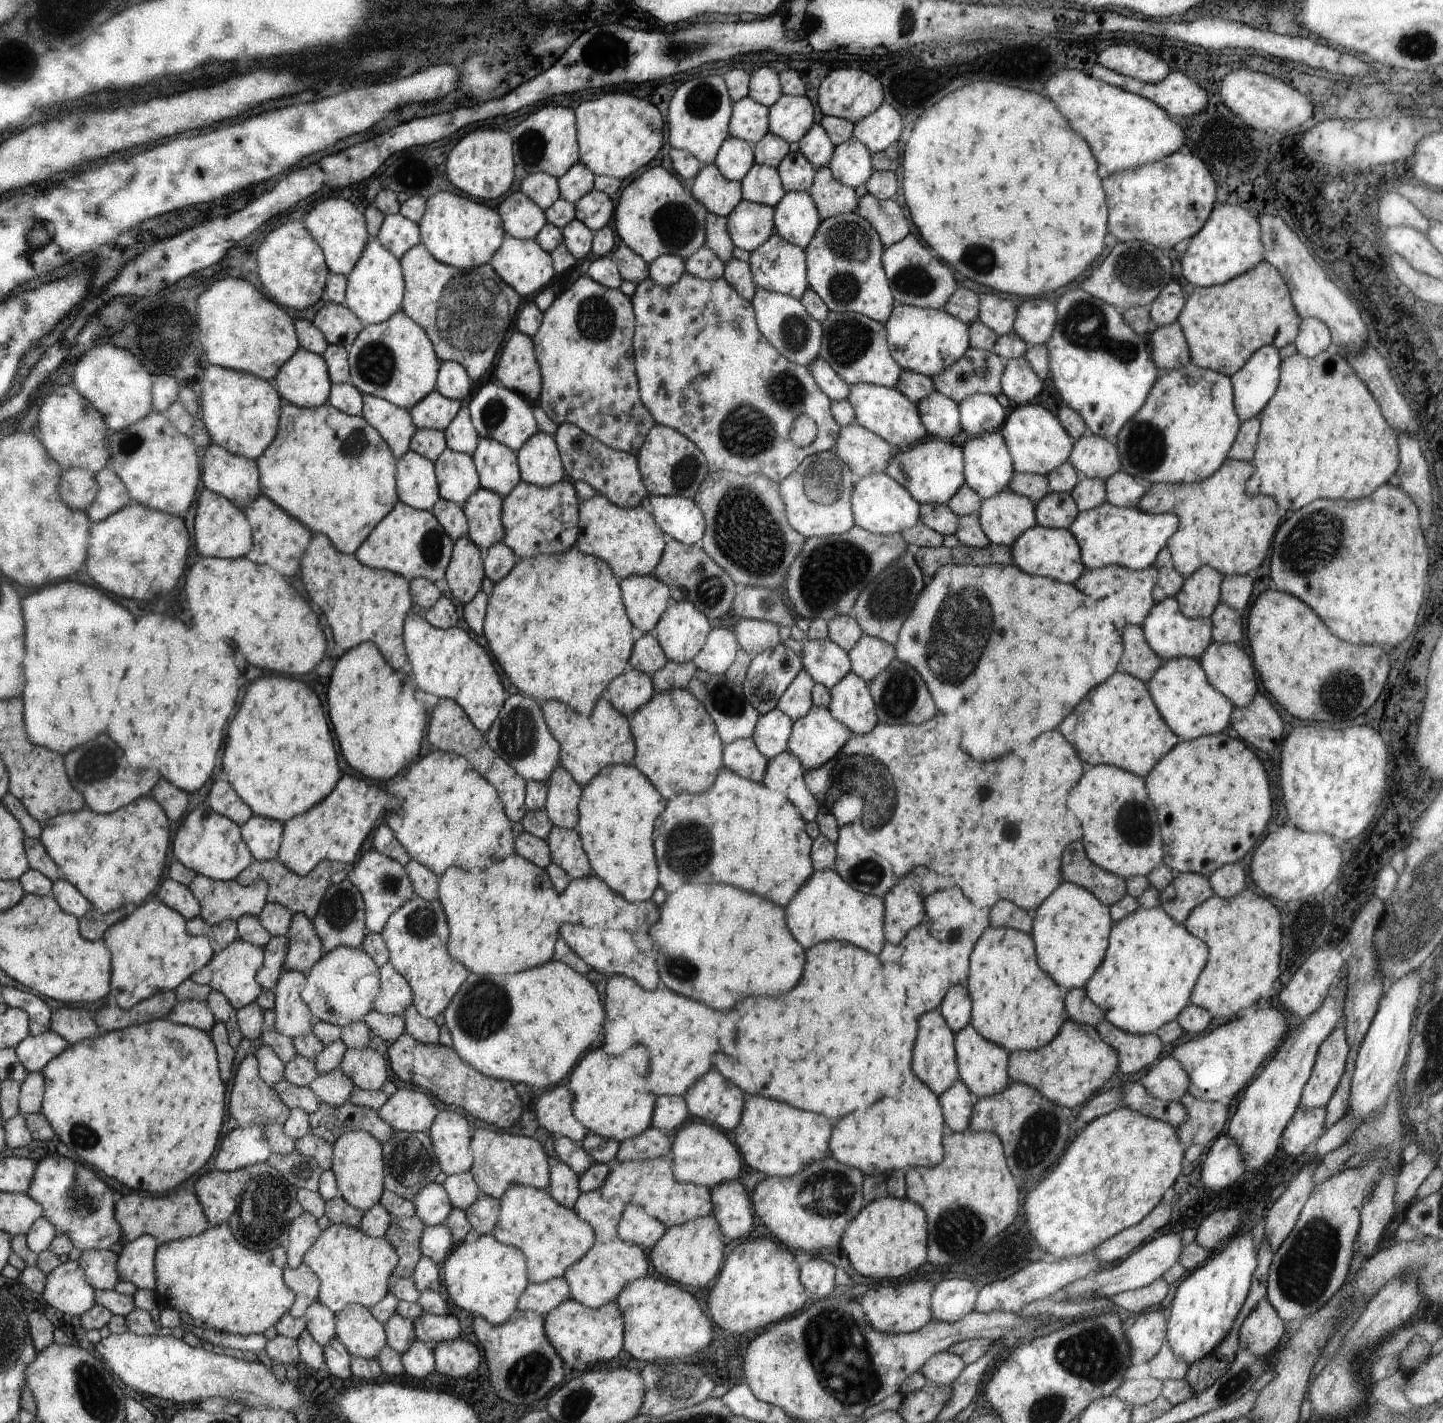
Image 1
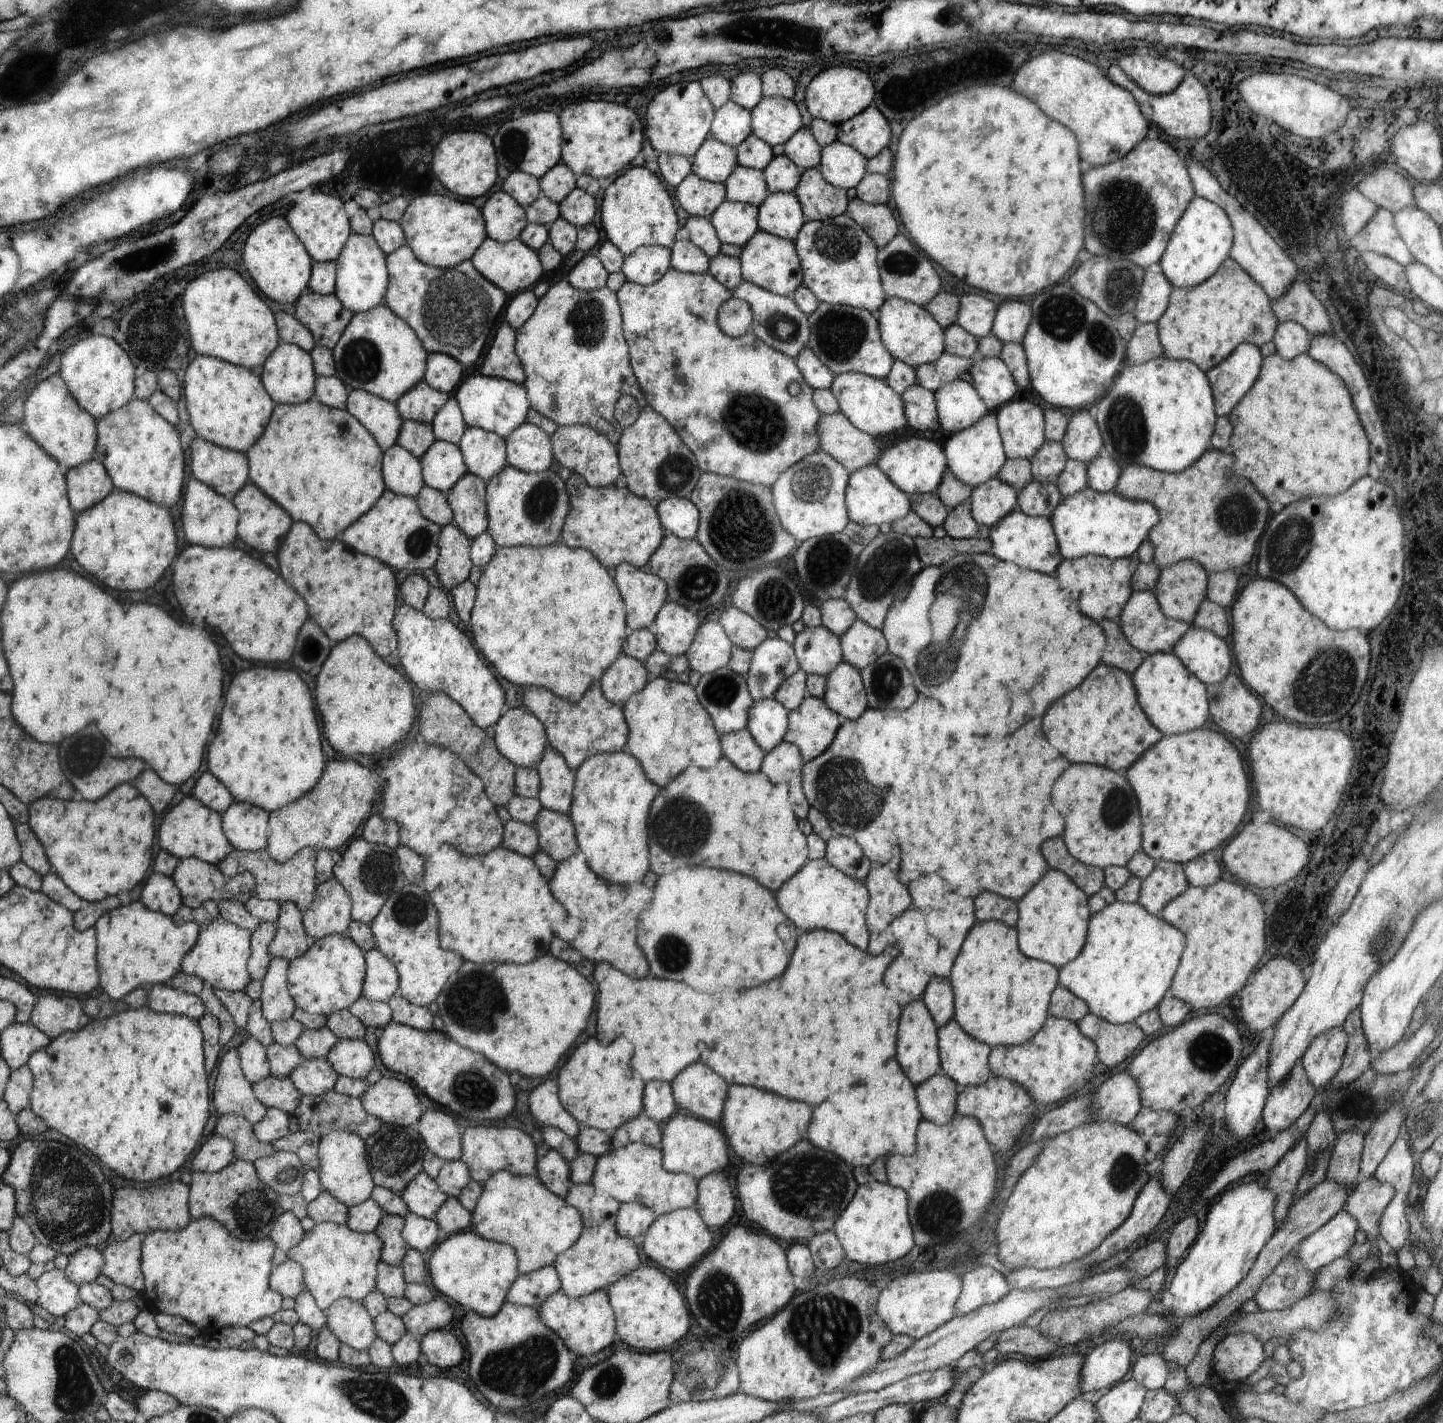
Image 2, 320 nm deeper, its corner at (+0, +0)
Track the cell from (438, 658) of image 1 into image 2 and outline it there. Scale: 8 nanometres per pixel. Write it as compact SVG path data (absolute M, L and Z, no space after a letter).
M403 604L397 610L397 616L393 620L394 630L398 635L399 664L406 676L414 681L414 684L422 690L444 693L449 695L468 713L476 726L491 730L493 725L502 717L504 708L504 690L498 684L498 678L492 674L492 670L484 664L482 656L472 648L470 638L464 636L458 626L454 626L450 619L432 620L424 610L416 610L414 607Z

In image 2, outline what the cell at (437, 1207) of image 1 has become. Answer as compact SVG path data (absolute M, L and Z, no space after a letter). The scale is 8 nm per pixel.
M424 1171L402 1190L400 1196L411 1213L426 1219L435 1219L440 1206L448 1200L436 1180Z

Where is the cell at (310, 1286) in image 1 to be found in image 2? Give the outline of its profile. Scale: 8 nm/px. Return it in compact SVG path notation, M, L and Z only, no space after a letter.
M290 1258L282 1262L280 1266L273 1266L273 1273L270 1274L270 1287L280 1295L285 1295L291 1302L296 1299L300 1292L305 1290L304 1270L300 1264Z

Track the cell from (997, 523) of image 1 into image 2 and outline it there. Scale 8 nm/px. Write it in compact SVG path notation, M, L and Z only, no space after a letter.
M994 477L976 486L968 502L974 521L991 529L1008 513L1016 510L1017 490Z

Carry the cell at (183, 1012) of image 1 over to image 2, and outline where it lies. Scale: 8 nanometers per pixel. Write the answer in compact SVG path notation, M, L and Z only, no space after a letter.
M151 985L148 988L148 1007L158 1013L186 1015L198 1021L205 1017L208 1008L198 995L169 987L168 985Z

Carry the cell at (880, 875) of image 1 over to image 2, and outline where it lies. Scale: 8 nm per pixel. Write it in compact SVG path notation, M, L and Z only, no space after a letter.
M833 836L826 843L825 859L831 863L838 870L841 870L844 874L849 875L850 878L858 879L862 884L865 882L865 878L868 877L872 868L877 867L876 864L872 864L865 854L862 854L860 846L852 840L852 838Z

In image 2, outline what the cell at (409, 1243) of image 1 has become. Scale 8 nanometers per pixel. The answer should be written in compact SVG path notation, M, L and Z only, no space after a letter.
M385 1215L376 1228L375 1234L382 1240L381 1261L385 1264L396 1266L401 1265L409 1247L404 1238L402 1230L404 1220L398 1215Z

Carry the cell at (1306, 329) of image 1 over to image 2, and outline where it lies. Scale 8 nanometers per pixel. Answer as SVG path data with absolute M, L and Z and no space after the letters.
M1284 321L1277 326L1271 341L1274 342L1276 354L1290 360L1307 352L1311 335L1302 325L1294 321Z

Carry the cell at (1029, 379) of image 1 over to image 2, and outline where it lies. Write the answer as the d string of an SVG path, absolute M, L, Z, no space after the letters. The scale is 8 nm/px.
M977 356L969 373L972 376L971 384L990 411L1010 402L1018 392L1010 370L1000 358Z

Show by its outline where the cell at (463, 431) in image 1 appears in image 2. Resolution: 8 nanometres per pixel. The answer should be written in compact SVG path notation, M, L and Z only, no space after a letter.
M453 397L446 402L445 406L442 406L441 410L438 410L437 417L433 419L431 426L437 441L447 441L454 444L460 443L468 428Z

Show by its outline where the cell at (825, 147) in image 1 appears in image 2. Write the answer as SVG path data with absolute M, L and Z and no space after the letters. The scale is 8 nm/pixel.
M802 127L786 144L784 155L802 169L817 168L821 162L822 147L816 142L811 129Z

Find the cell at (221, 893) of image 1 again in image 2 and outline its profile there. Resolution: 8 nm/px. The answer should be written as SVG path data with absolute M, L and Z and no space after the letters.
M199 858L179 859L174 872L173 881L177 883L177 889L181 893L184 904L190 908L197 909L204 901L240 901L244 903L251 895L256 894L256 879L250 872L237 874L230 878L217 866L209 862L204 862Z

